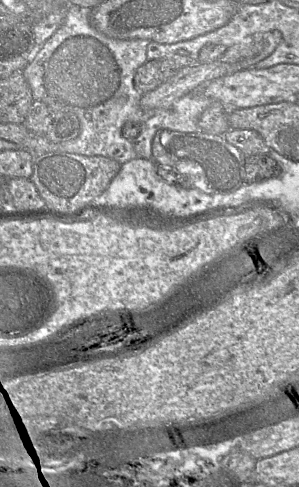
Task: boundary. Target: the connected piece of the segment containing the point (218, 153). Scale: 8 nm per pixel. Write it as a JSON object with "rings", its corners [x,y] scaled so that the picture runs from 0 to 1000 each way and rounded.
{"rings":[[[535,267],[508,287],[508,329],[525,339],[629,361],[642,386],[692,398],[779,394],[816,378],[819,318],[766,296],[749,279]]]}

